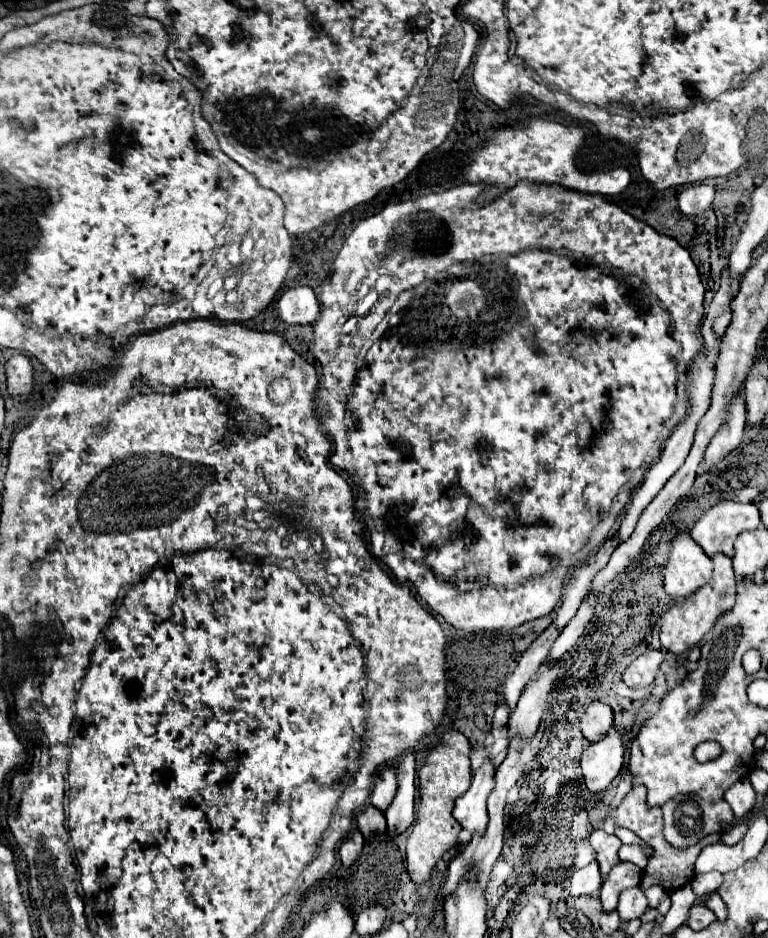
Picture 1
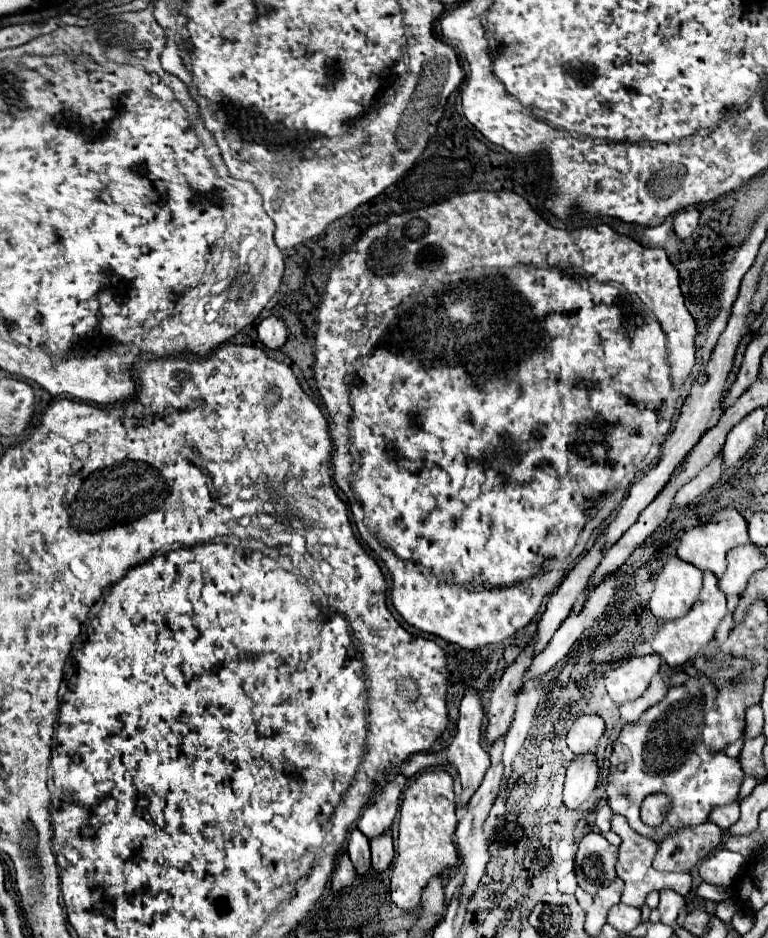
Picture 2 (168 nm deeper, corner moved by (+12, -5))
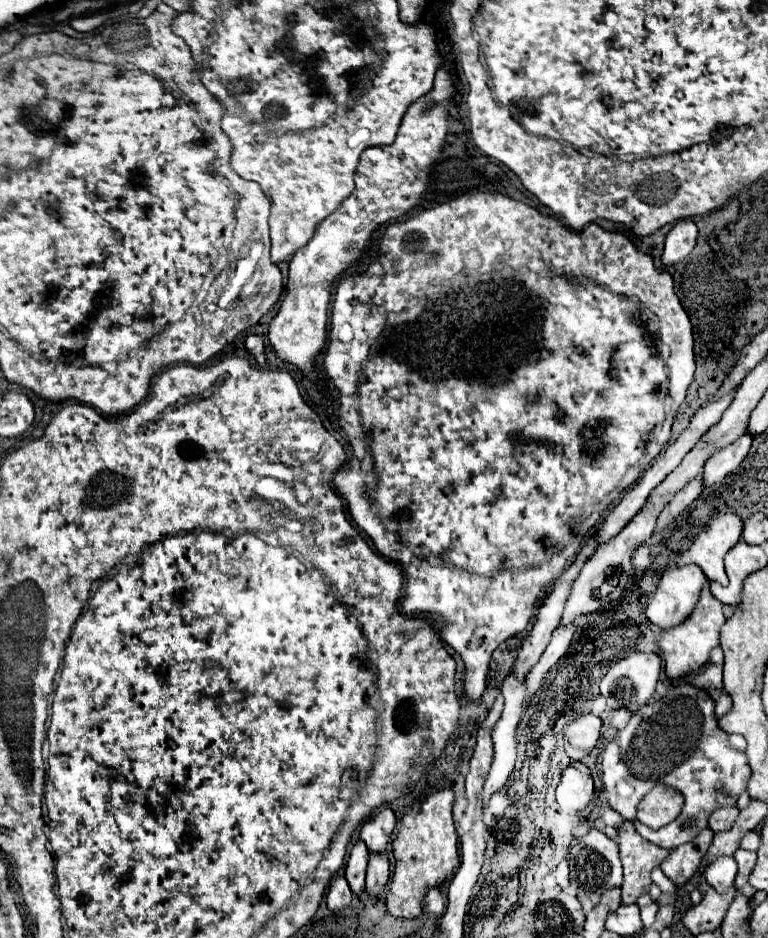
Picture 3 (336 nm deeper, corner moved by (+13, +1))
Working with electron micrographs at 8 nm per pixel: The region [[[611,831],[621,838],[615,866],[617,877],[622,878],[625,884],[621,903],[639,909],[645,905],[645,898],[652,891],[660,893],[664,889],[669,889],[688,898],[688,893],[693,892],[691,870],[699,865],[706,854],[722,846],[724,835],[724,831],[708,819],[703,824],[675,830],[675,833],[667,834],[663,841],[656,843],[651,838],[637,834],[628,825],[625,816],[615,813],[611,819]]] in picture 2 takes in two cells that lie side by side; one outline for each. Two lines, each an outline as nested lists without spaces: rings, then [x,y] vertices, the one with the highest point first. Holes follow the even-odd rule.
[[[613,813],[611,819],[611,831],[621,838],[619,846],[619,855],[616,864],[617,877],[624,881],[624,888],[621,894],[621,903],[633,908],[642,908],[645,905],[645,898],[652,891],[660,893],[664,889],[669,889],[682,897],[688,898],[688,893],[692,894],[692,876],[687,871],[658,871],[653,867],[653,861],[657,852],[657,843],[651,838],[637,834],[637,832],[628,825],[625,816]]]
[[[708,819],[707,822],[667,834],[657,842],[653,867],[658,871],[687,871],[699,865],[706,854],[722,846],[724,831]]]

